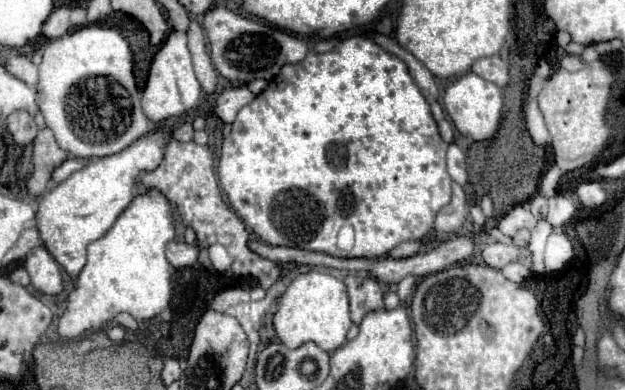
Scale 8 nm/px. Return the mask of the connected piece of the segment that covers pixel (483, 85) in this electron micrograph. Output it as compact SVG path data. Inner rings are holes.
M474 72L462 74L454 78L446 92L444 92L444 108L450 114L454 126L462 132L472 136L474 140L486 140L492 138L494 132L498 130L500 124L500 114L502 114L502 90L494 86L492 82L480 78Z

